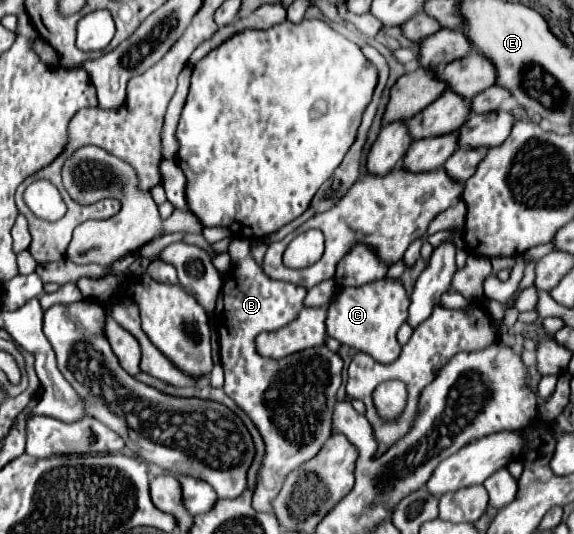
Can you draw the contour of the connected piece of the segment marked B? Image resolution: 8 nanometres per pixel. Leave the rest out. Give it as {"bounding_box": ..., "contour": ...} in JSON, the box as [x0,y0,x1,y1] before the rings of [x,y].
{"bounding_box":[216,238,342,514],"contour":[[[234,238],[230,244],[230,256],[232,256],[232,270],[226,274],[218,302],[216,302],[216,314],[218,314],[218,334],[220,334],[220,362],[224,368],[224,392],[252,418],[256,428],[260,430],[264,444],[266,444],[266,458],[262,462],[262,468],[258,472],[258,488],[252,498],[252,506],[258,512],[272,514],[272,498],[280,492],[280,486],[284,484],[284,478],[296,470],[296,466],[308,462],[314,458],[326,438],[332,436],[332,410],[338,402],[336,394],[342,384],[342,358],[334,352],[330,352],[326,346],[322,348],[310,348],[302,350],[300,354],[290,354],[286,358],[264,358],[256,352],[256,334],[262,331],[278,330],[293,321],[304,307],[306,288],[272,280],[268,278],[262,268],[250,258],[250,242],[246,238]]]}

